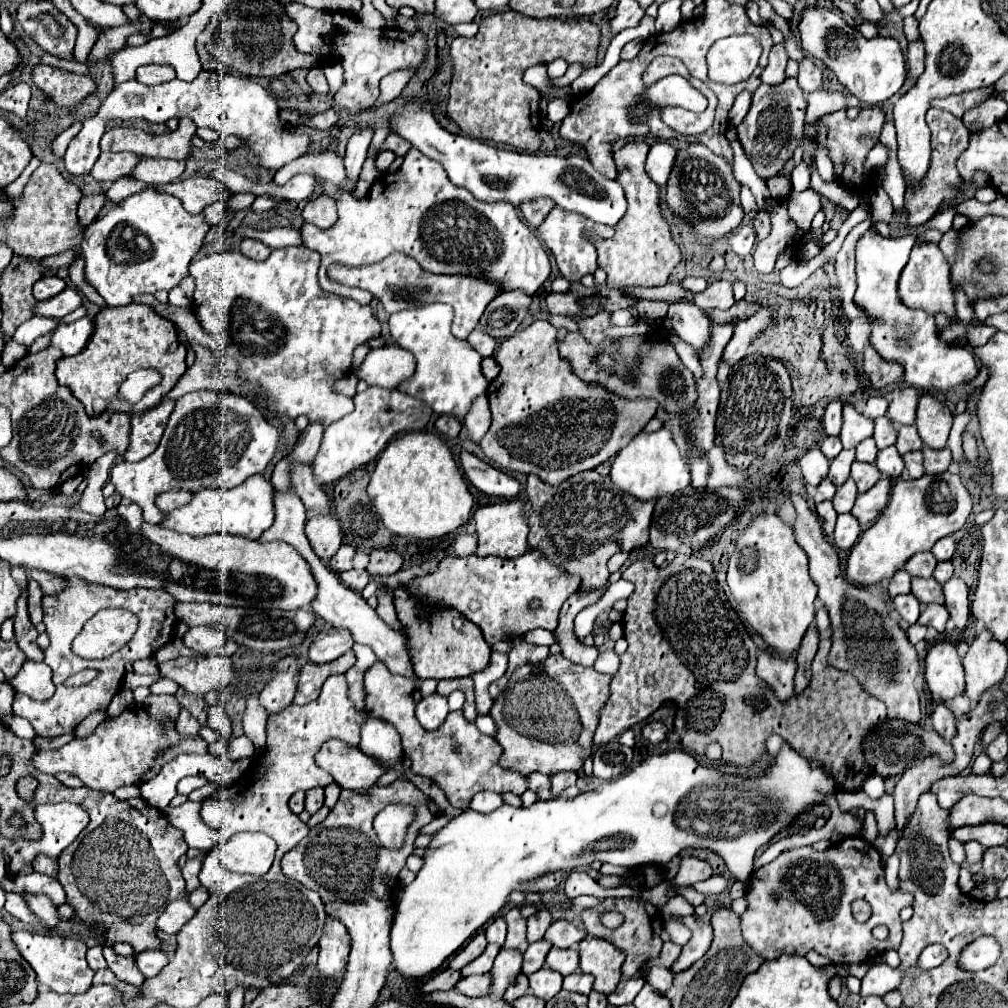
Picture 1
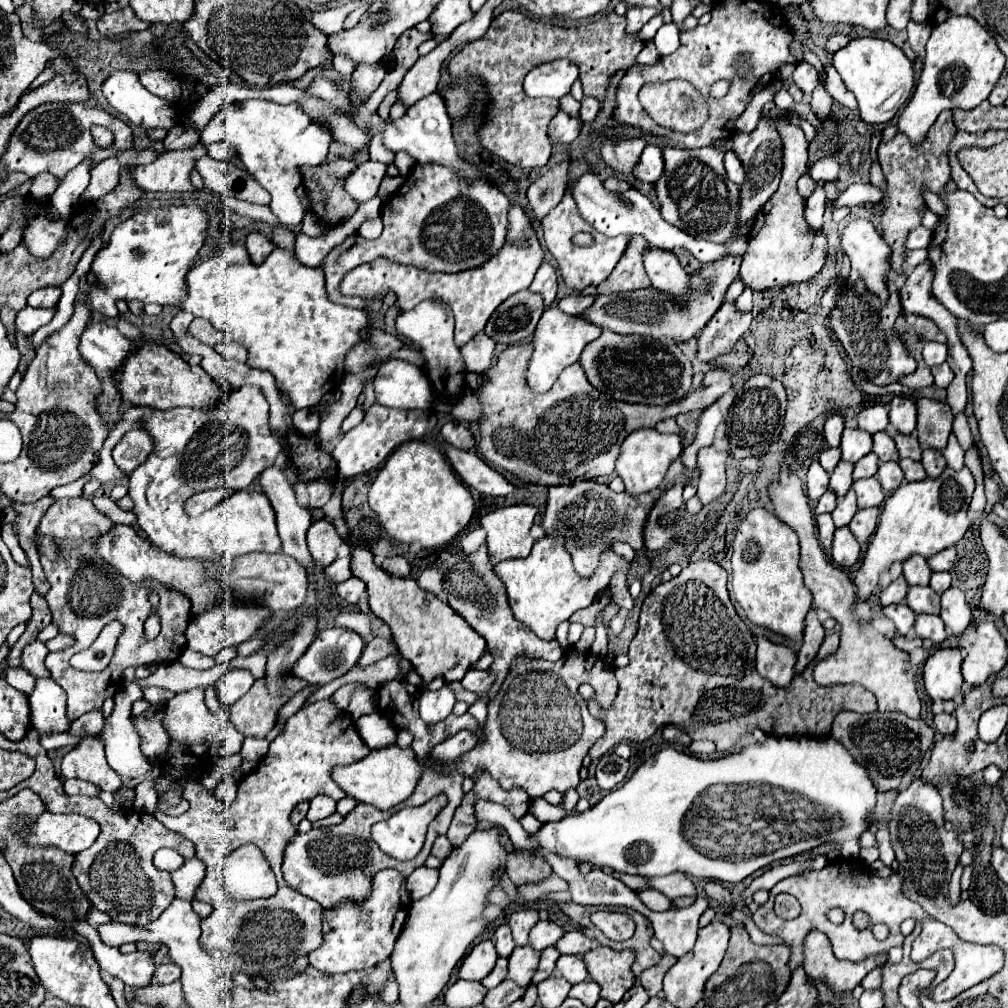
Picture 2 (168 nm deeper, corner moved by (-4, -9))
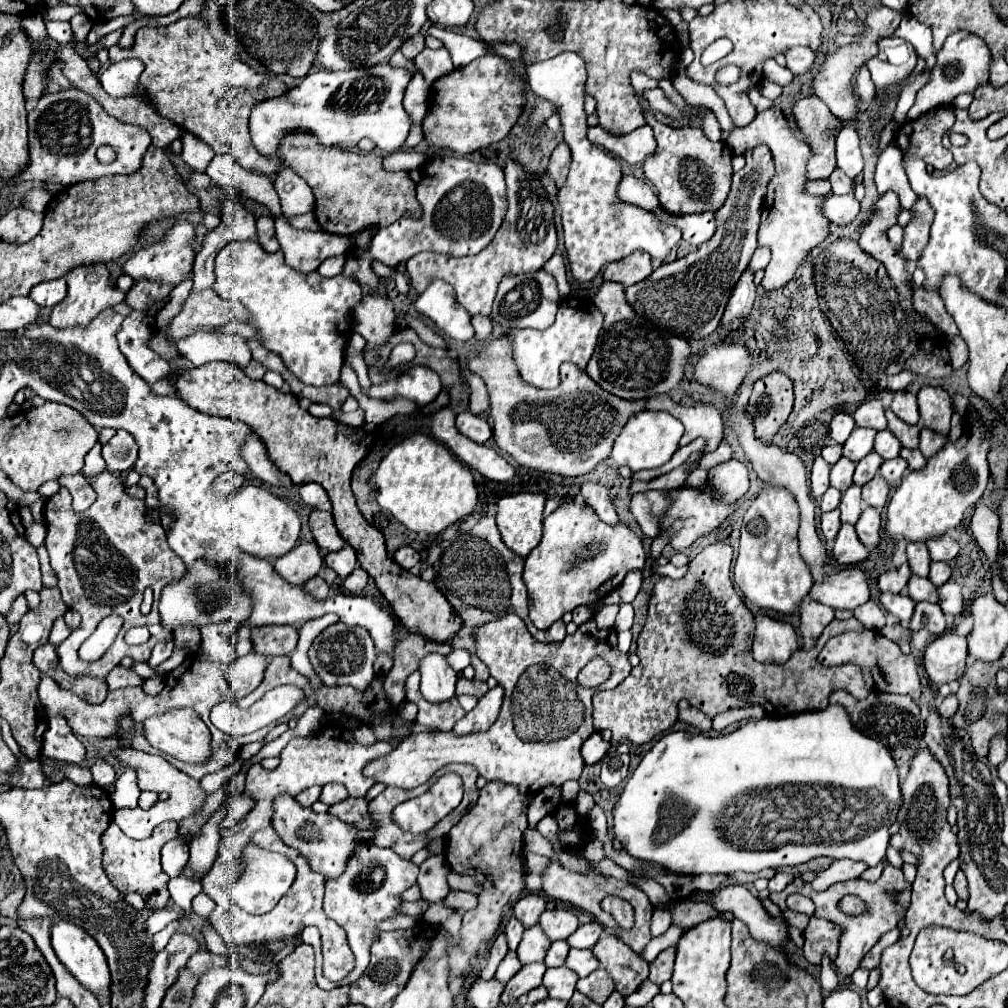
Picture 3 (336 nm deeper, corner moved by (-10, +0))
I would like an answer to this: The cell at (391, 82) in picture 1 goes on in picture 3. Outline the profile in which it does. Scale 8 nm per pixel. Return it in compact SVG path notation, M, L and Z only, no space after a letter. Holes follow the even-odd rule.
M440 47L438 51L424 49L414 61L416 61L418 71L424 75L424 81L428 87L432 87L438 77L442 77L454 69L450 53L446 47Z

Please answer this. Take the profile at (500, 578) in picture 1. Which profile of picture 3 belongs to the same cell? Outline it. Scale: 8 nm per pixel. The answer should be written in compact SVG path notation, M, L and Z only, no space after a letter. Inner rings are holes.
M580 497L560 505L544 519L542 541L528 553L524 563L522 579L528 587L532 623L538 629L548 629L578 605L602 601L612 589L622 585L628 571L642 569L644 559L646 553L640 539L626 525L606 525Z

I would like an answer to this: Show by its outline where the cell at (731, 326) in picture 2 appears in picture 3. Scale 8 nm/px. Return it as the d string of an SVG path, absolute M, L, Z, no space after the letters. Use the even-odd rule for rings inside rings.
M746 269L746 273L742 273L742 277L738 279L738 283L730 295L730 301L722 315L722 323L728 325L734 319L746 317L752 311L754 297L756 297L756 285L752 283L752 273Z

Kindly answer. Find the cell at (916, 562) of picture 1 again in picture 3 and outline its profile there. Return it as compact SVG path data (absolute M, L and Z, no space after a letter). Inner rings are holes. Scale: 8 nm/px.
M908 543L906 547L906 553L908 553L908 563L910 563L910 569L914 575L918 577L928 577L928 567L930 567L930 553L928 553L928 547L924 543Z

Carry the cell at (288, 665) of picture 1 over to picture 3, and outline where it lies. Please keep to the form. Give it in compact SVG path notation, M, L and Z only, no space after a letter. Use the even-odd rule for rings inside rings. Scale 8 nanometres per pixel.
M314 577L314 579L310 579L310 583L306 583L304 585L304 589L306 589L306 593L310 593L314 599L318 599L318 601L322 601L322 599L328 599L328 583L322 579L322 577Z

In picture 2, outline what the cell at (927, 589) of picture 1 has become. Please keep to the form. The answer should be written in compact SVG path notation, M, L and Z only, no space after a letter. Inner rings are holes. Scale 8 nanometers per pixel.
M910 586L906 602L916 614L940 614L940 596L930 586Z

